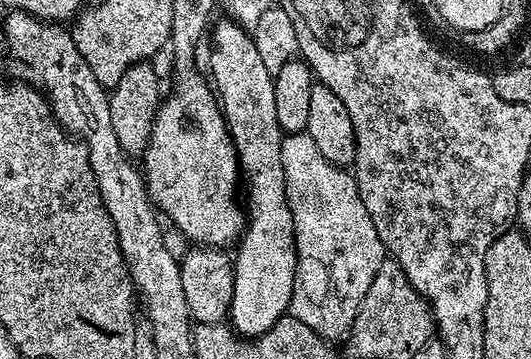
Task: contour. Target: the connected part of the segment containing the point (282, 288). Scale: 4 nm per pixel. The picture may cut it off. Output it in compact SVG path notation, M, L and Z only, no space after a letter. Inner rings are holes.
M234 21L226 22L217 24L215 32L209 35L215 50L209 79L235 142L235 154L239 156L239 169L245 180L245 226L237 243L239 252L233 255L235 281L229 323L240 336L254 337L288 314L297 269L295 226L287 205L285 169L281 163L285 135L277 121L275 80L257 53L252 32Z

